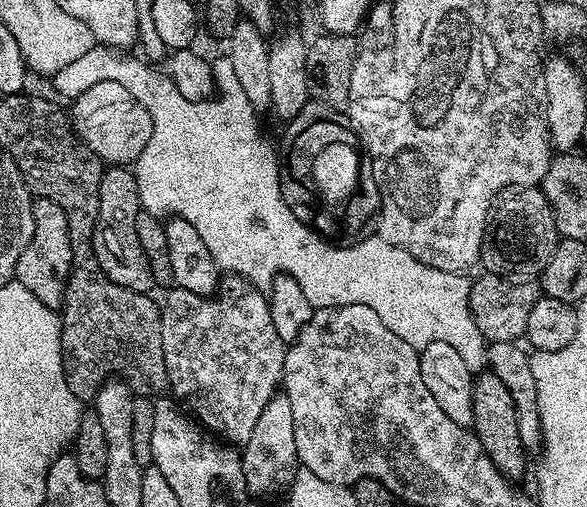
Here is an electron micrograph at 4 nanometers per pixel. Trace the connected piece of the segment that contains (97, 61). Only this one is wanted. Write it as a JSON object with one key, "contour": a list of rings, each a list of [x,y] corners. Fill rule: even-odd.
{"contour":[[[96,46],[82,58],[57,70],[53,84],[61,95],[74,98],[97,82],[121,82],[121,86],[125,86],[125,90],[129,90],[129,94],[133,94],[133,98],[137,98],[145,110],[149,110],[153,134],[149,138],[149,146],[141,150],[133,165],[142,211],[160,218],[174,214],[178,219],[189,222],[189,226],[195,226],[220,269],[227,274],[242,276],[254,288],[266,289],[277,274],[292,276],[297,286],[301,286],[305,292],[305,298],[309,298],[312,309],[364,304],[381,318],[381,322],[385,322],[385,326],[389,326],[389,330],[393,330],[393,334],[397,334],[397,338],[405,338],[405,342],[417,350],[430,344],[460,347],[459,328],[468,327],[469,324],[467,296],[471,293],[472,281],[466,280],[468,277],[462,272],[437,270],[413,258],[413,254],[393,246],[378,234],[372,234],[356,244],[340,246],[328,242],[315,229],[300,222],[281,194],[276,145],[271,145],[263,137],[259,120],[255,117],[258,116],[257,110],[249,98],[245,98],[245,89],[241,87],[233,62],[227,55],[219,54],[211,65],[217,94],[201,101],[188,100],[177,90],[166,71],[158,72],[155,69],[158,67],[152,66],[146,59],[131,55],[135,54]],[[375,296],[383,296],[383,308],[375,301]]]}

